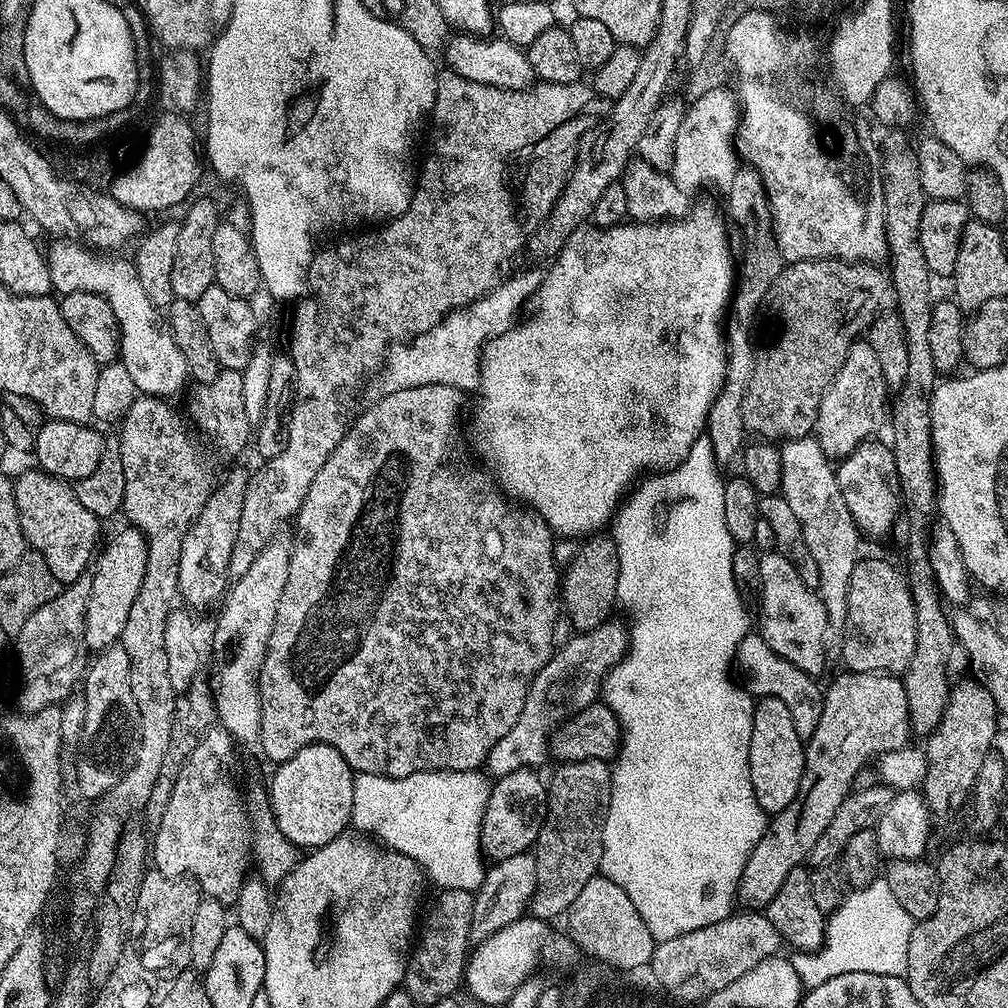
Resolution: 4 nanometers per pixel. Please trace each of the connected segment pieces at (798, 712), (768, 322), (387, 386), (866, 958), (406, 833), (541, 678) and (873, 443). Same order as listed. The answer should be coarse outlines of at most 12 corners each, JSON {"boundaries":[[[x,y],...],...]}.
{"boundaries":[[[749,631],[734,668],[753,697],[786,702],[801,740],[818,730],[817,677]],[[797,258],[770,286],[745,429],[809,435],[889,292],[874,264]],[[537,273],[505,279],[393,344],[384,392],[475,389],[485,343],[517,323]],[[883,878],[849,891],[817,952],[805,989],[838,974],[904,976],[914,921]],[[361,772],[351,827],[475,893],[489,777]],[[625,627],[572,634],[532,680],[487,775],[539,769],[552,733],[597,703]],[[869,438],[835,465],[865,537],[902,512],[894,454]]]}

